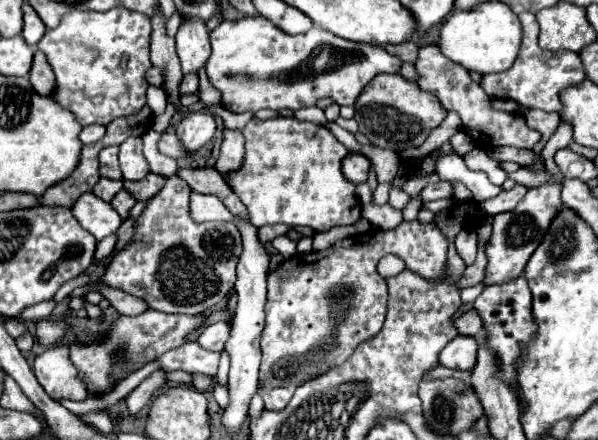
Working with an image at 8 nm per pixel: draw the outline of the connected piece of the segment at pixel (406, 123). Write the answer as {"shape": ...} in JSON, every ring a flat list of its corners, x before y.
{"shape":[[399,74,375,76,365,86,365,92,361,92,355,104,355,120,359,124,359,132,365,134,373,146,389,148,393,152,421,146,429,132,437,128,445,116,447,110,441,108,441,102,435,96,423,92,415,82,409,82]]}

